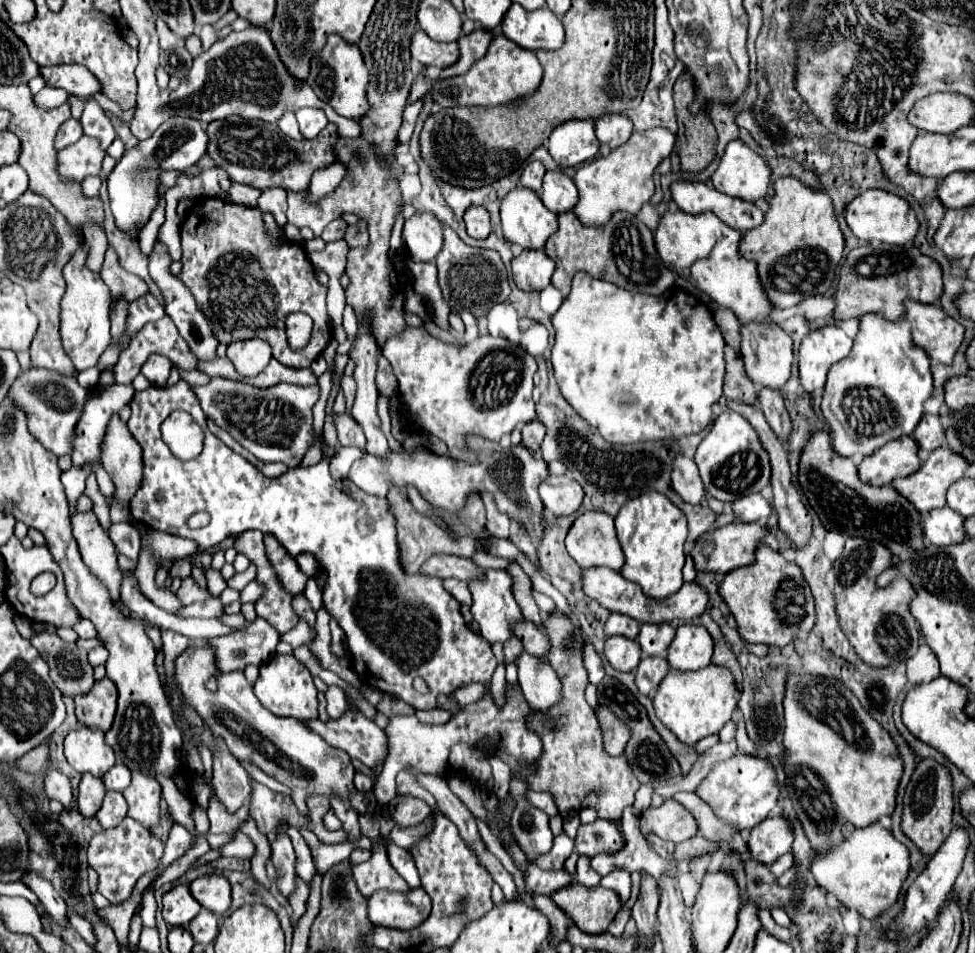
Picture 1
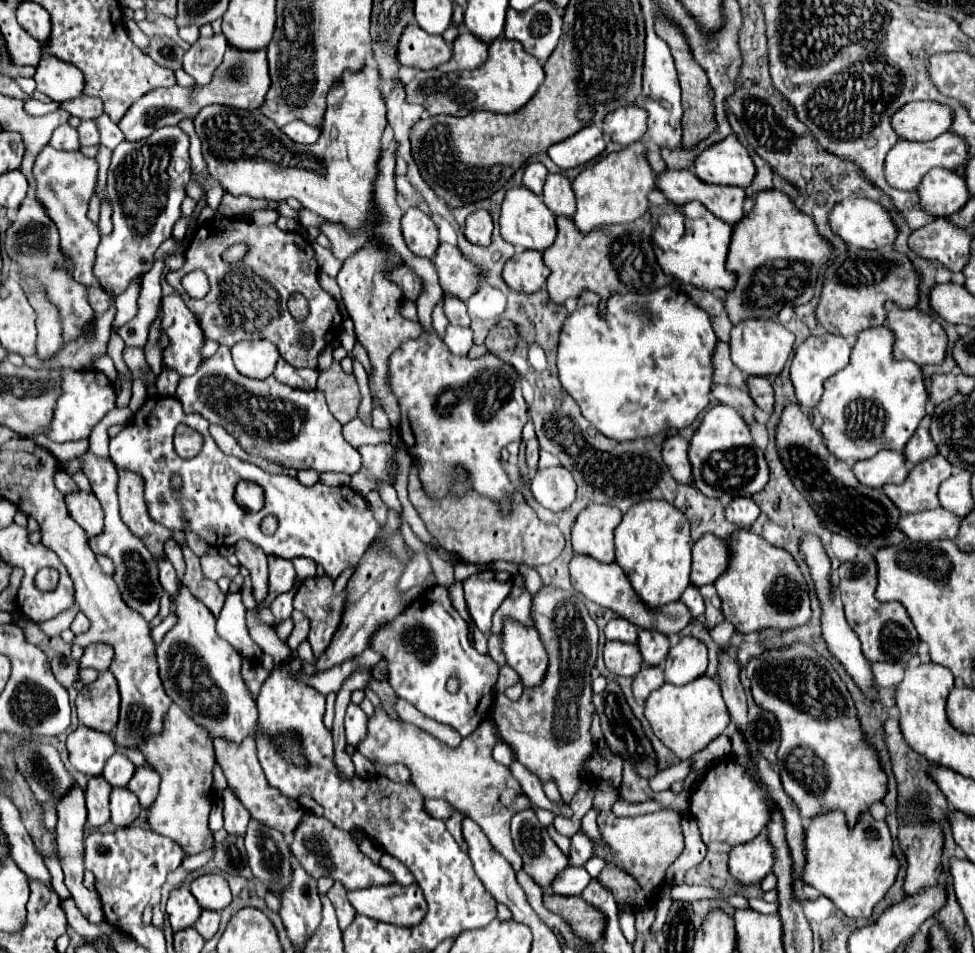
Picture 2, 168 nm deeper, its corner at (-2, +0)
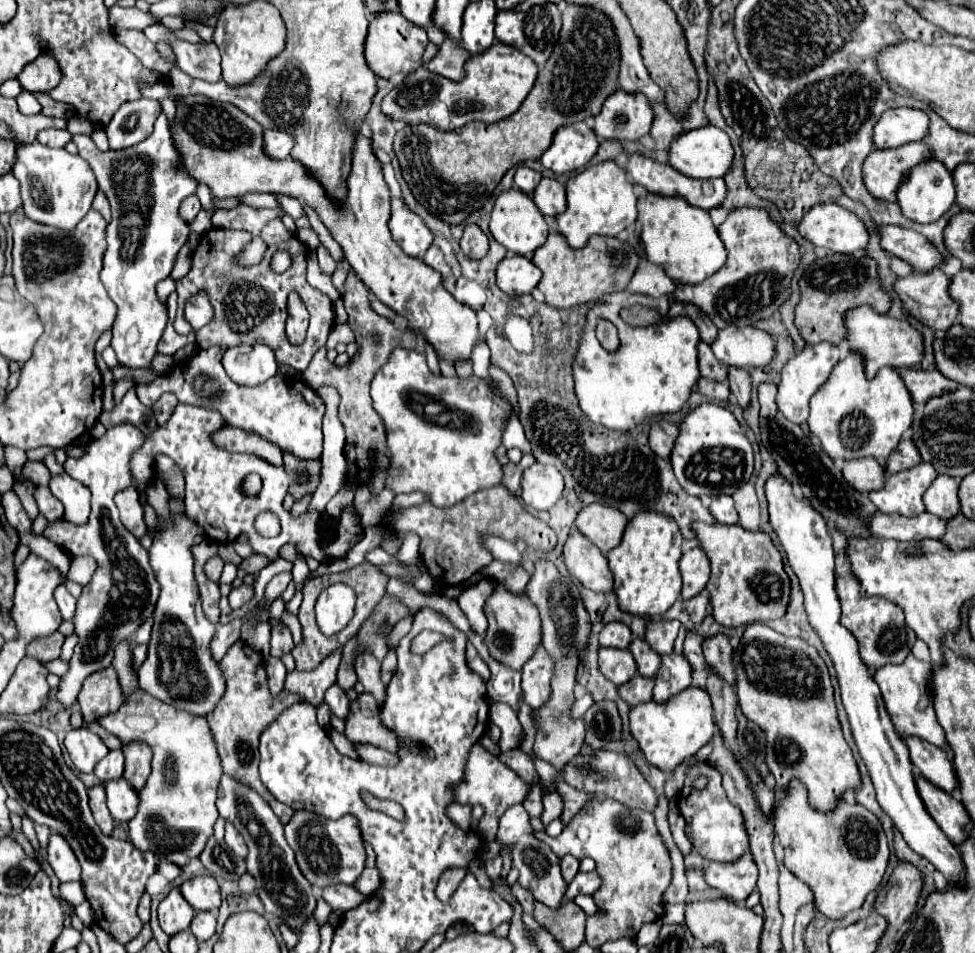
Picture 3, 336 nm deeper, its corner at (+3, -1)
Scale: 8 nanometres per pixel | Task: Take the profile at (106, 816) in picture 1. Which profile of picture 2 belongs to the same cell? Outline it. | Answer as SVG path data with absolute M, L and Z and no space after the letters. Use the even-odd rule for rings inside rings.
M127 787L111 791L111 821L119 827L131 825L141 813L139 799Z

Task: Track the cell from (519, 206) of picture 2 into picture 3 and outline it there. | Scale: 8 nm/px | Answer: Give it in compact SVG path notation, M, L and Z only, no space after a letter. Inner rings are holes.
M510 188L510 190L500 192L494 202L494 210L490 218L490 232L496 238L496 242L500 242L506 250L514 254L530 256L536 248L540 248L546 242L548 224L528 194L524 194L522 190Z

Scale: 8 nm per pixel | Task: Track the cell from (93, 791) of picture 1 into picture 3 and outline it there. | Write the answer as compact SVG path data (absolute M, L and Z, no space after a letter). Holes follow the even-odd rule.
M98 784L94 788L88 790L88 796L90 796L90 810L94 814L94 820L96 824L100 826L100 830L104 834L110 834L112 828L114 828L114 820L108 812L108 806L106 806L106 792L104 792L104 786Z

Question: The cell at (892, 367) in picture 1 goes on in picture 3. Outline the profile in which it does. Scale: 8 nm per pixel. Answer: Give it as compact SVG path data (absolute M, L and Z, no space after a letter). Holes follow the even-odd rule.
M850 352L844 360L840 360L840 362L834 366L834 370L832 370L832 374L830 374L828 382L826 382L826 384L822 384L822 386L820 386L820 390L814 394L814 398L810 400L810 416L808 416L808 426L810 426L810 432L812 432L812 434L816 434L816 436L820 438L822 448L826 450L826 454L830 454L830 458L854 460L854 458L874 456L878 462L884 462L884 460L886 460L886 458L888 458L888 456L896 450L896 446L898 446L898 442L900 442L902 434L904 434L904 432L912 426L912 420L914 420L914 400L912 400L910 392L906 390L906 384L902 384L902 376L898 374L898 370L896 370L896 374L890 374L890 367L885 367L880 369L872 380L868 380L868 378L866 378L866 374L864 374L864 356L862 356L860 352Z

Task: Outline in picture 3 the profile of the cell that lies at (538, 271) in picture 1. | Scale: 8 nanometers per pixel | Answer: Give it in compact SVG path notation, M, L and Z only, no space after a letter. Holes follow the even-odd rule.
M506 256L496 268L496 284L508 296L530 294L540 282L540 268L530 256Z

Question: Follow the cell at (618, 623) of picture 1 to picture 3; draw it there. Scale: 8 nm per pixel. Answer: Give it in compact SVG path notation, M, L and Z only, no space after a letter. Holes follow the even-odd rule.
M608 622L600 632L600 646L612 648L628 648L632 642L630 628L622 622Z

